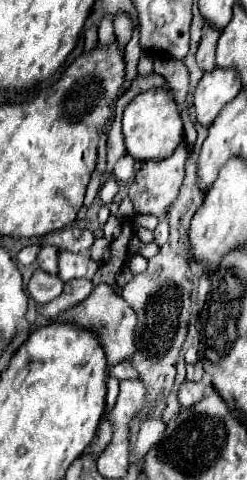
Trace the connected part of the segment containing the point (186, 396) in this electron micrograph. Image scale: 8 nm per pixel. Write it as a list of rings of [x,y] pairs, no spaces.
[[[183,382],[179,388],[179,402],[181,406],[193,406],[203,398],[205,384],[203,382]]]

